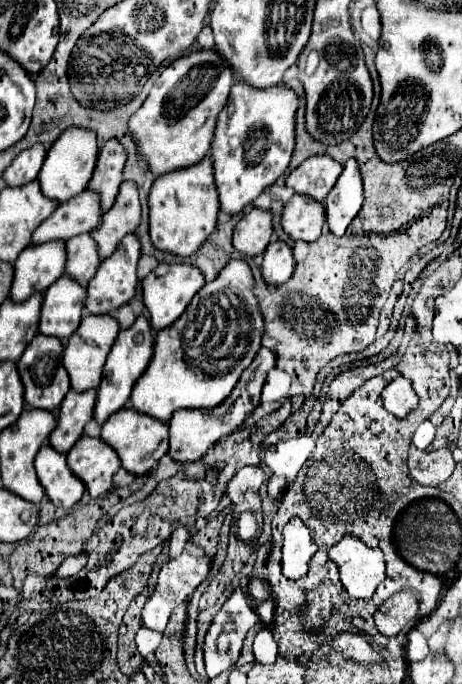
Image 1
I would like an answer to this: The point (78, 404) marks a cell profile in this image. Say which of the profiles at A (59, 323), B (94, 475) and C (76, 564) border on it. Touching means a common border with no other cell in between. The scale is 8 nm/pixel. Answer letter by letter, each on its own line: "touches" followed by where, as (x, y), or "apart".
A: apart
B: touches (74, 443)
C: apart

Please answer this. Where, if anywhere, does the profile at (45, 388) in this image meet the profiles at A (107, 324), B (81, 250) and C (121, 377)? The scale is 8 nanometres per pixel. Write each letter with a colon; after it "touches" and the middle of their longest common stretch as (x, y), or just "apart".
A: touches (64, 366)
B: apart
C: apart

